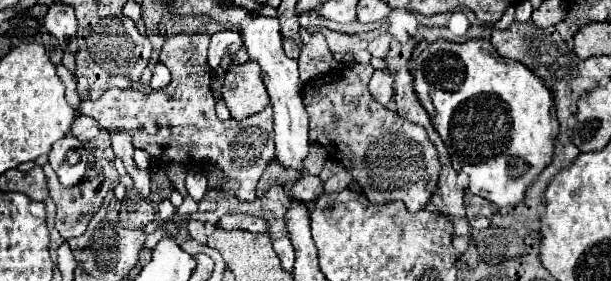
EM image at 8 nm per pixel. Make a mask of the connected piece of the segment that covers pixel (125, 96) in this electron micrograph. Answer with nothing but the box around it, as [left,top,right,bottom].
[80,34,274,202]

